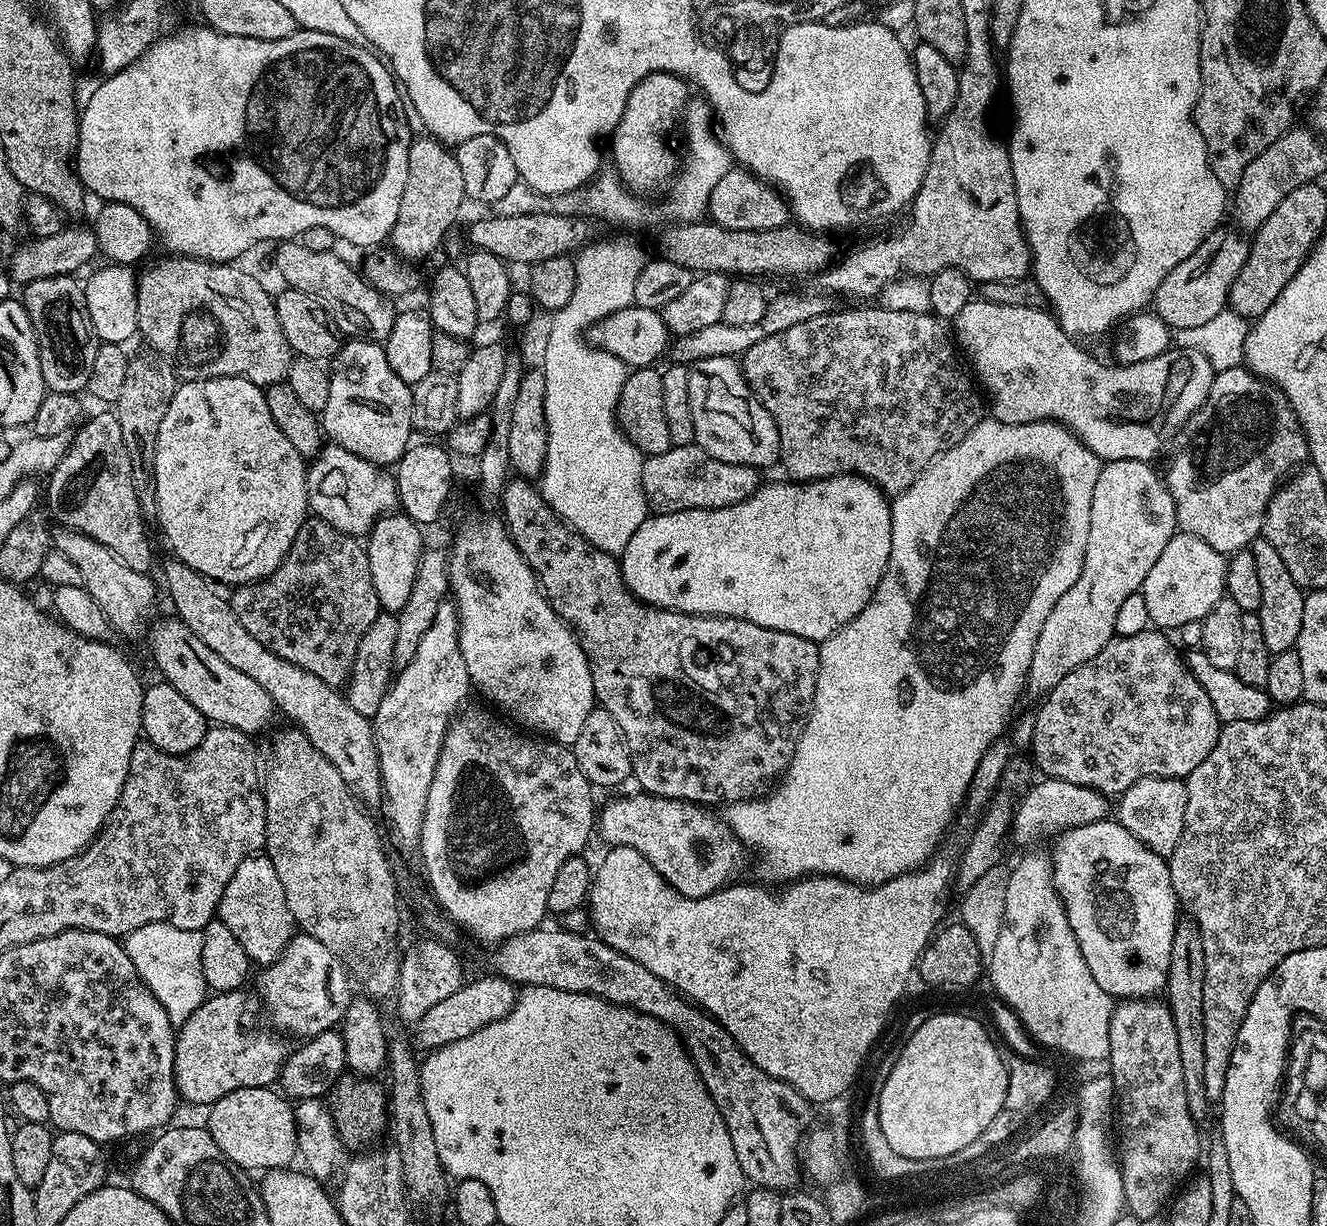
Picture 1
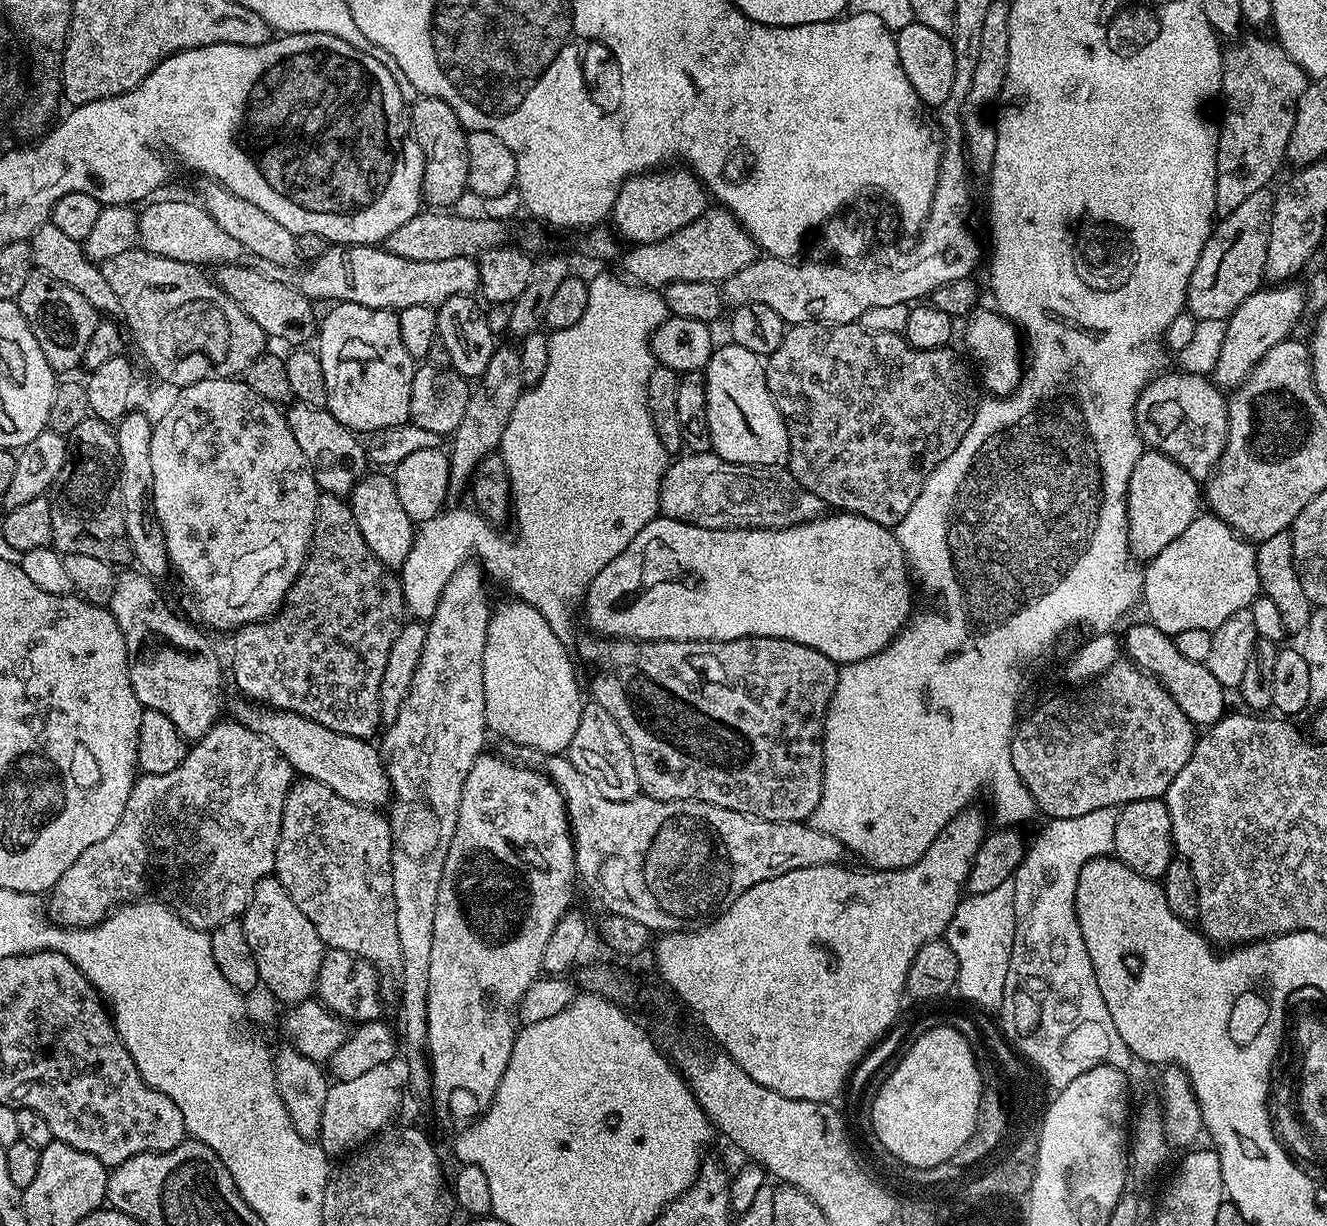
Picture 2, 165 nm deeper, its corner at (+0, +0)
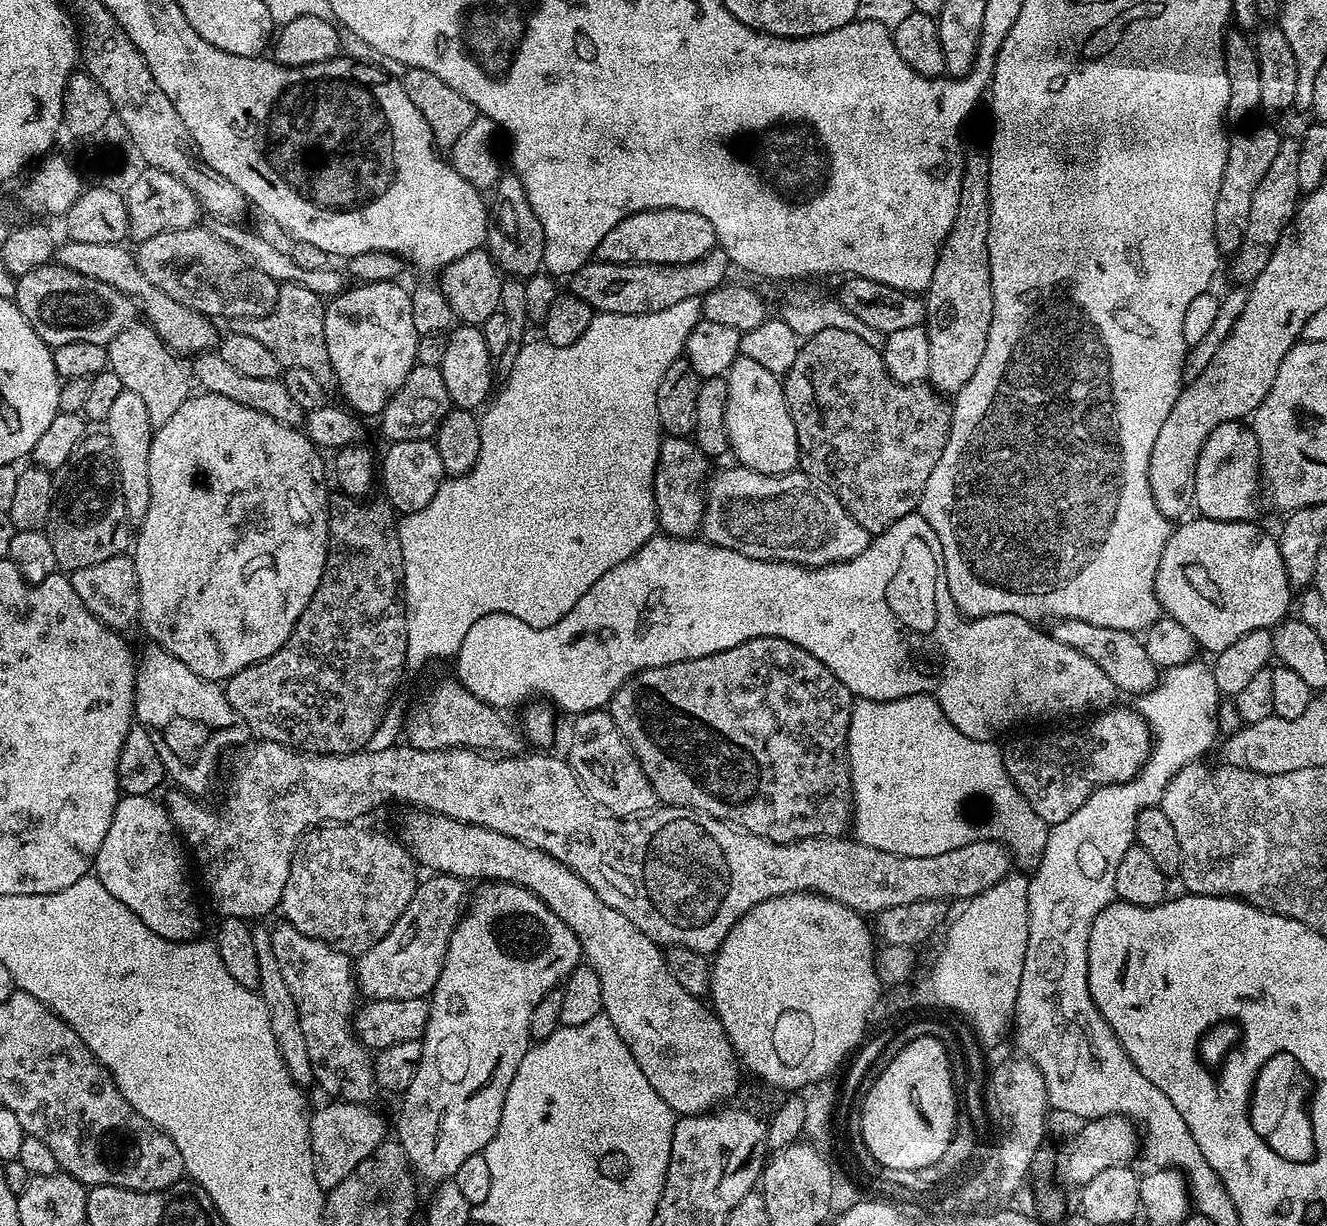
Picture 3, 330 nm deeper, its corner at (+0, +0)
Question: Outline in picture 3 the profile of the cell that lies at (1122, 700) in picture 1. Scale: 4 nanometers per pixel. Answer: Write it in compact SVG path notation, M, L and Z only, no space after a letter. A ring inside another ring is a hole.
M1113 706L1093 715L1081 732L1061 736L1024 736L1003 749L1004 765L1014 786L1030 802L1030 810L1051 826L1066 822L1094 790L1130 782L1144 768L1152 752L1152 730L1135 707Z

